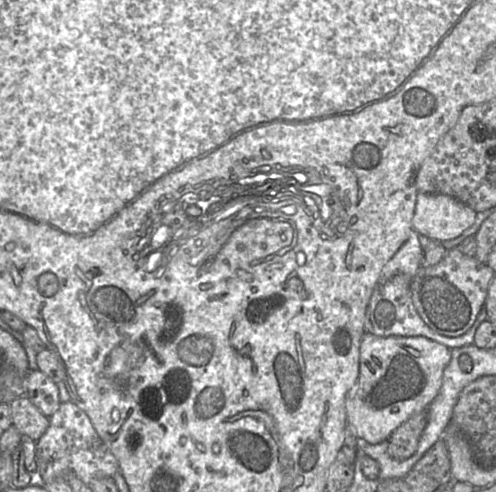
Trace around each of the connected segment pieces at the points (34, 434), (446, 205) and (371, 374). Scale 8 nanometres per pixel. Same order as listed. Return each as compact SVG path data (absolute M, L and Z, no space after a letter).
M21 397L9 404L12 425L22 436L38 441L49 426L49 418L41 413L28 397Z
M418 191L413 228L436 241L452 240L474 224L476 215L475 210L456 198Z
M365 332L360 346L360 361L359 361L359 376L355 386L349 391L346 398L346 413L347 413L347 424L353 429L358 438L364 439L370 444L378 444L382 441L388 440L394 430L396 430L401 424L406 422L412 416L418 414L422 410L428 409L428 406L438 395L442 382L443 374L446 366L449 364L451 359L451 349L447 346L428 339L424 336L389 336L381 337Z

